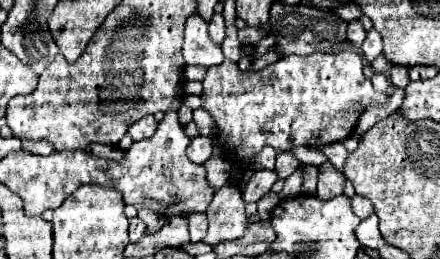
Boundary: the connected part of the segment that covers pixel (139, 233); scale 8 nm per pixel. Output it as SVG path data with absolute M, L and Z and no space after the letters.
M136 216L130 220L130 242L138 242L146 234L146 224Z

